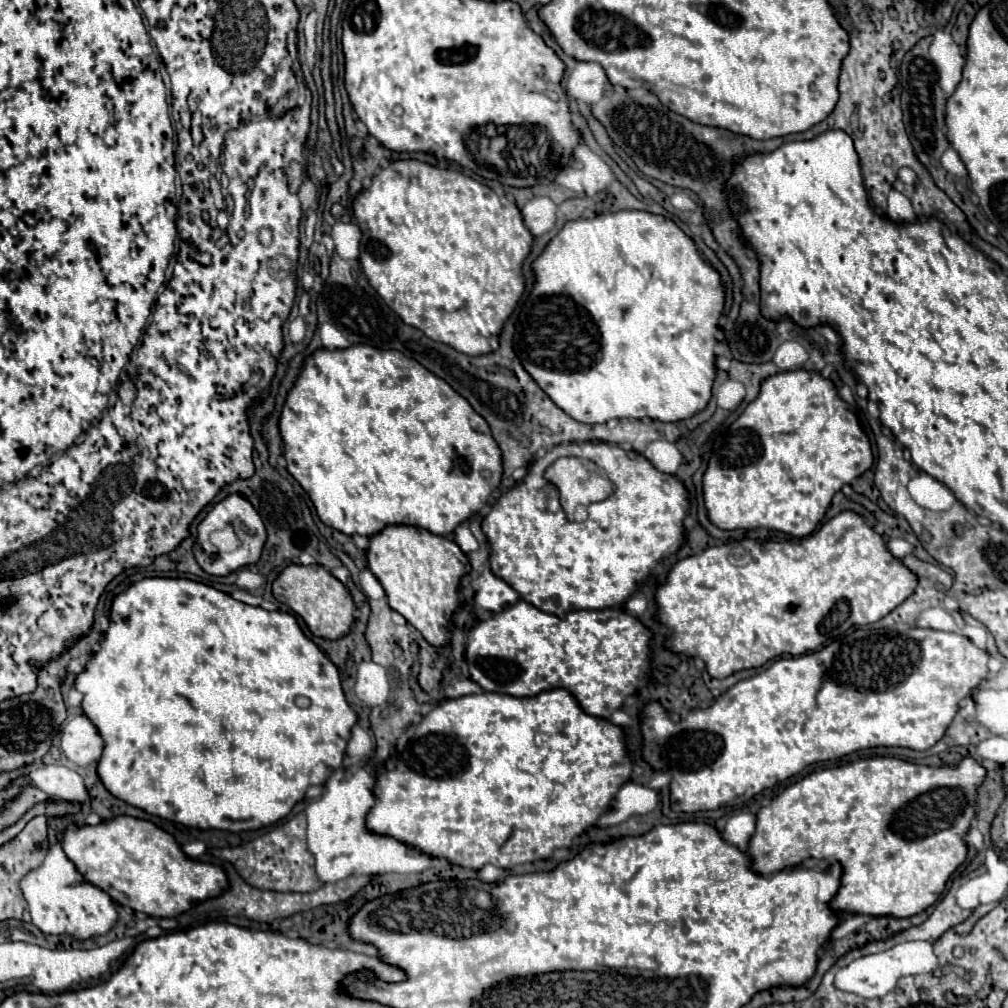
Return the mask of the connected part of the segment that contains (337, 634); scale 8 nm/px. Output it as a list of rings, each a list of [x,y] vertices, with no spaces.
[[[289,565],[281,571],[281,575],[273,583],[273,595],[277,601],[287,603],[297,615],[303,617],[309,631],[317,637],[325,639],[341,639],[349,633],[349,629],[355,623],[353,611],[355,603],[347,591],[347,587],[335,579],[329,571],[325,571],[321,565]]]

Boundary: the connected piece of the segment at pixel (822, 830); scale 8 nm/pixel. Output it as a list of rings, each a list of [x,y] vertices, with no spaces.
[[[871,757],[871,759],[859,759],[855,763],[843,765],[843,767],[829,767],[817,773],[811,773],[803,777],[801,781],[789,785],[783,793],[779,793],[769,807],[761,807],[757,813],[757,831],[749,843],[749,857],[753,863],[753,869],[761,875],[771,875],[777,873],[789,865],[801,863],[805,859],[823,859],[823,861],[839,861],[843,865],[843,879],[841,879],[841,889],[837,897],[831,901],[835,909],[859,913],[859,915],[895,915],[895,917],[911,917],[933,903],[937,903],[939,895],[945,891],[947,879],[957,871],[957,867],[967,859],[967,833],[971,829],[971,821],[975,819],[975,805],[977,805],[977,789],[983,785],[987,777],[985,767],[981,767],[973,757],[963,757],[957,765],[939,765],[939,767],[927,767],[927,765],[915,765],[909,761],[901,761],[895,757]]]

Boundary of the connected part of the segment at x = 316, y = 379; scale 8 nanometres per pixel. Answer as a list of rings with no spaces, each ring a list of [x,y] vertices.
[[[353,345],[349,349],[337,349],[337,351],[329,351],[329,349],[315,351],[311,357],[305,359],[303,371],[301,371],[295,387],[287,395],[279,429],[281,429],[281,437],[283,437],[283,445],[285,445],[287,471],[309,493],[319,519],[327,527],[333,527],[345,535],[373,537],[389,525],[413,525],[413,527],[427,529],[435,535],[447,537],[447,535],[453,535],[453,531],[461,523],[469,521],[477,511],[481,511],[487,505],[491,493],[501,483],[501,473],[503,473],[501,449],[497,447],[497,441],[493,439],[485,419],[481,415],[477,415],[473,411],[473,407],[469,405],[469,401],[465,397],[461,397],[457,391],[453,391],[443,379],[435,377],[421,363],[401,355],[399,351],[383,351],[383,349],[375,349],[369,345]]]

